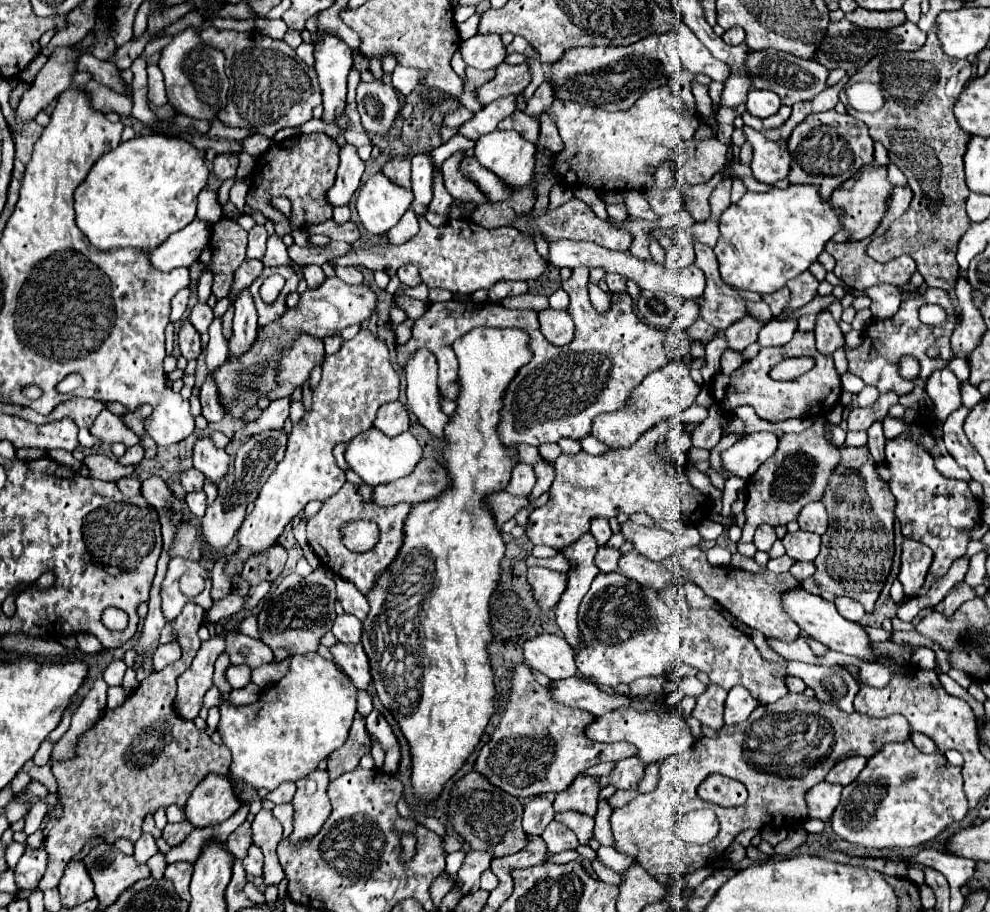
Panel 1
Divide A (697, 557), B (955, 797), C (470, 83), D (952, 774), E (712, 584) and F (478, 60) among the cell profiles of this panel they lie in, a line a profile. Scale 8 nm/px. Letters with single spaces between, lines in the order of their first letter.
A E
B D
C
F

